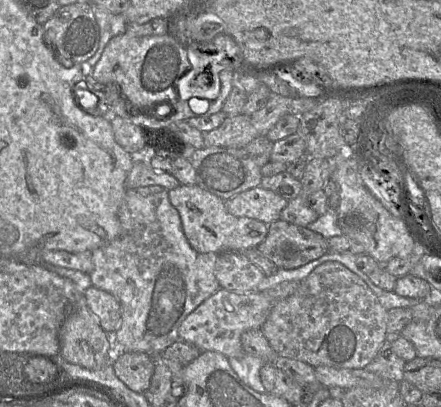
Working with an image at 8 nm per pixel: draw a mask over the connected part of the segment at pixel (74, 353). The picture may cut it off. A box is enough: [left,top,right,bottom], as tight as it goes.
[59,294,109,370]

